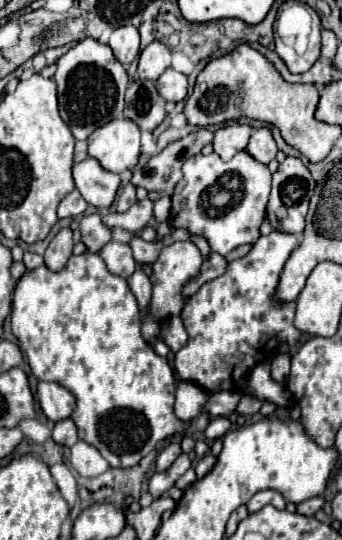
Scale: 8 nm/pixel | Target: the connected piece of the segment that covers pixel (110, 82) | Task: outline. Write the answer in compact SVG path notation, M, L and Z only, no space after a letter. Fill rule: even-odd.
M95 38L77 42L57 60L57 72L53 78L57 82L61 118L77 140L87 140L95 128L123 116L123 98L129 78L123 64L113 56L113 50L107 44L101 44Z

